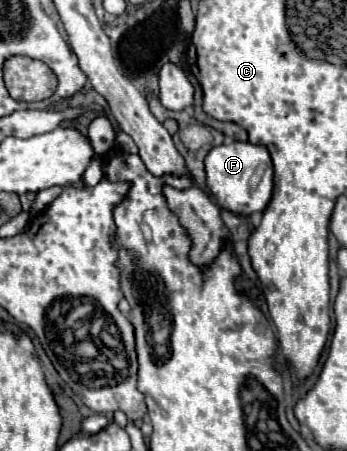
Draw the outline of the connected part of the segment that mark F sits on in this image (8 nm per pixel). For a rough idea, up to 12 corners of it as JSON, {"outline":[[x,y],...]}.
{"outline":[[233,141],[205,157],[221,207],[267,207],[273,163],[263,145]]}

